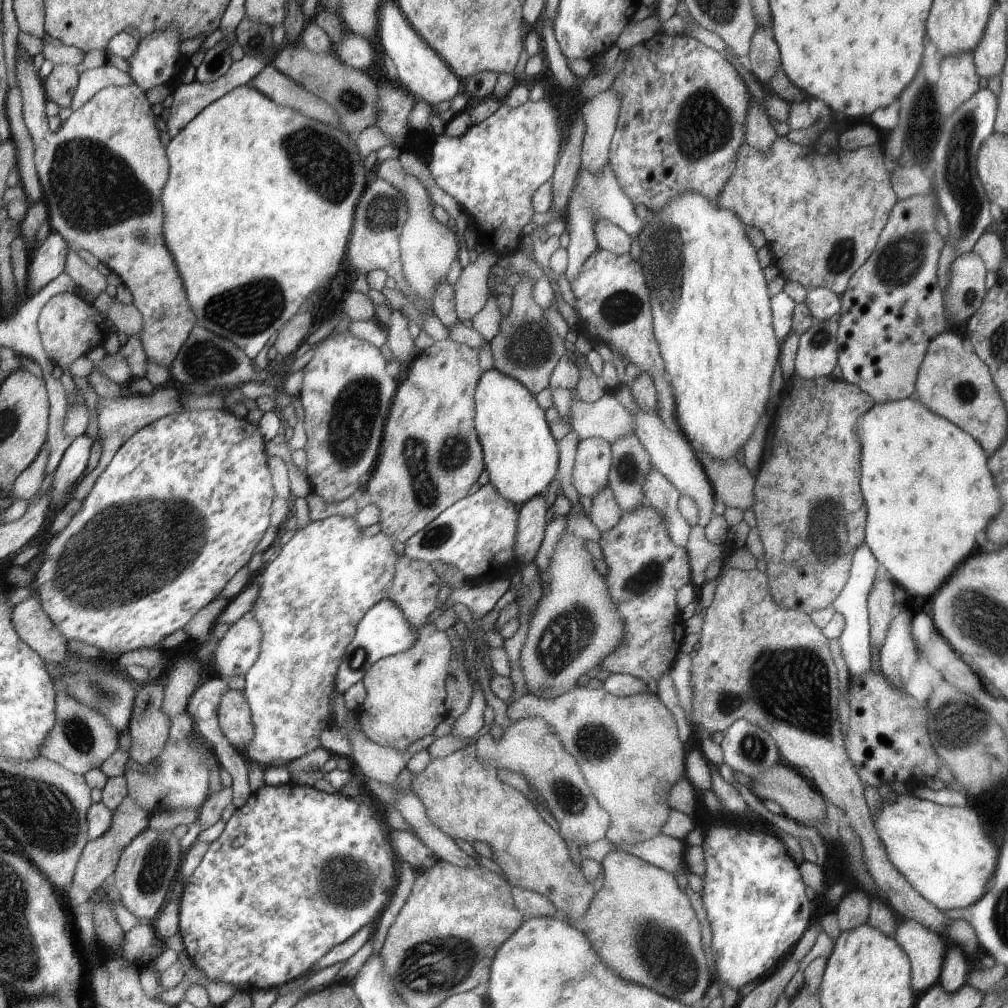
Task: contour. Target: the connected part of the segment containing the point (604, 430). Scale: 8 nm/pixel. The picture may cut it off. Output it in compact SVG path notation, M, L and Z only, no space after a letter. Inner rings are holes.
M576 390L570 391L570 424L571 430L580 439L598 437L616 442L624 436L635 434L634 414L626 408L615 394L604 394L604 399L586 404L576 398Z

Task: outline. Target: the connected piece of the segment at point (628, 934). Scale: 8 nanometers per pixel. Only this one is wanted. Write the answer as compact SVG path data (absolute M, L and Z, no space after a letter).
M612 849L603 859L604 882L580 924L597 954L628 982L648 986L678 1002L694 1004L710 986L696 912L674 876L644 859Z

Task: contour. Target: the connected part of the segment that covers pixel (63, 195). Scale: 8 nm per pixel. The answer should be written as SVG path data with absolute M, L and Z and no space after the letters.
M22 56L17 60L16 68L25 98L25 119L36 144L35 162L46 192L45 200L50 206L52 230L62 232L74 250L89 250L100 262L108 264L114 274L121 276L121 282L133 296L133 305L140 310L144 320L140 337L147 360L160 362L160 366L171 366L180 349L187 344L199 318L187 298L175 256L164 239L163 190L171 178L171 162L164 156L164 143L154 126L154 114L145 91L136 83L105 88L54 132L49 128L45 110L46 102L50 100L46 84L40 80L34 57Z

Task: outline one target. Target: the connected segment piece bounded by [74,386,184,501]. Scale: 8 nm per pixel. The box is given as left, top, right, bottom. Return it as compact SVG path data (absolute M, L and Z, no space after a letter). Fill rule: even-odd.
M164 386L156 388L152 394L140 396L122 396L120 398L99 398L98 416L99 430L102 436L102 444L104 444L104 454L102 455L101 463L96 467L94 472L85 476L74 489L74 496L78 500L85 501L92 492L97 480L108 470L108 466L116 458L120 449L128 442L128 439L136 434L136 430L144 428L147 424L162 418L170 413L184 411L180 398L182 393L178 389Z

